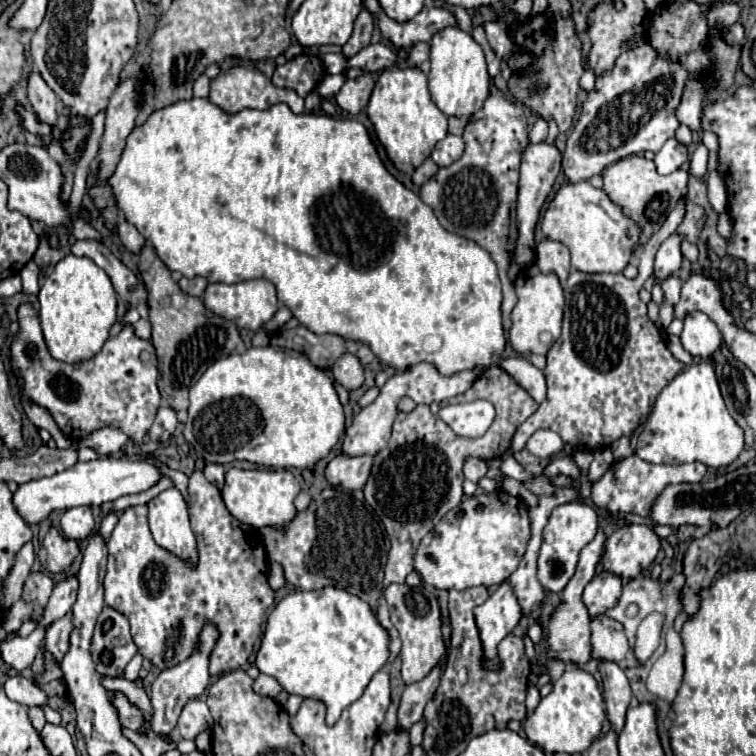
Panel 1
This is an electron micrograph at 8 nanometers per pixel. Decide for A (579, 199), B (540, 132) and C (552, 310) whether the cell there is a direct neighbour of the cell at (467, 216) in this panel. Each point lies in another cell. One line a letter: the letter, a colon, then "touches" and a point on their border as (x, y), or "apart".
A: apart
B: touches (527, 135)
C: touches (510, 318)

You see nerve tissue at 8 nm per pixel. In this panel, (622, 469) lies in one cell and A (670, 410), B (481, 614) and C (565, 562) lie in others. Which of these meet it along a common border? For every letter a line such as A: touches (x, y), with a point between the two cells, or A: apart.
A: touches (671, 464)
B: apart
C: touches (595, 507)

